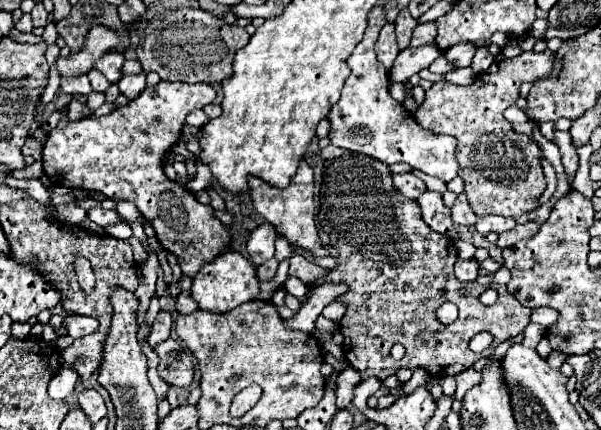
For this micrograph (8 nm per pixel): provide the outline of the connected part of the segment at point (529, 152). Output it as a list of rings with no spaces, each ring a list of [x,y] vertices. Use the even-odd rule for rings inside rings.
[[[550,49],[544,53],[522,51],[512,59],[500,61],[496,73],[478,75],[468,87],[440,79],[426,91],[424,103],[414,113],[414,119],[424,129],[456,137],[456,159],[460,163],[458,175],[464,179],[468,203],[476,215],[492,213],[518,219],[538,207],[534,199],[546,189],[540,147],[524,133],[516,133],[502,113],[516,103],[522,83],[546,77],[552,65],[554,53]]]

